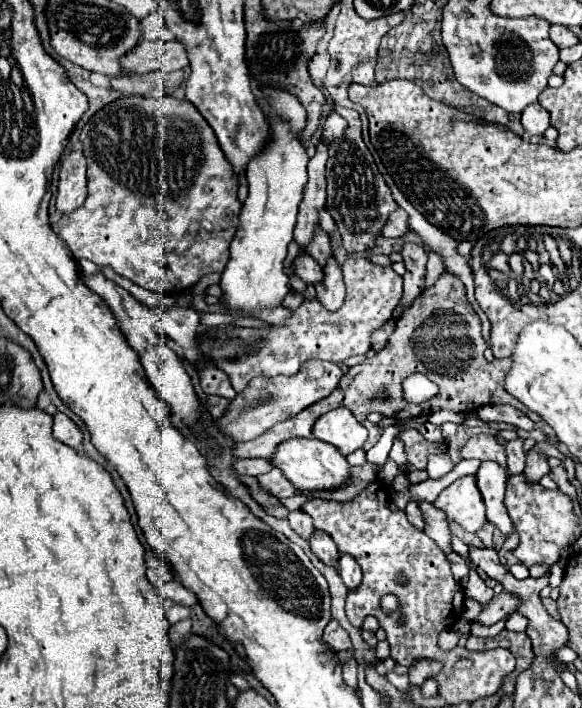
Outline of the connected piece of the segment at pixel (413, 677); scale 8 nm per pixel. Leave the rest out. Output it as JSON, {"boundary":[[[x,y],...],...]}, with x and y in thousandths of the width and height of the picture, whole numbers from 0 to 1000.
{"boundary":[[[722,932],[718,938],[708,938],[708,944],[701,944],[701,955],[704,963],[711,966],[725,966],[729,960],[735,960],[739,955],[749,955],[759,949],[759,935],[746,935],[746,932]]]}

